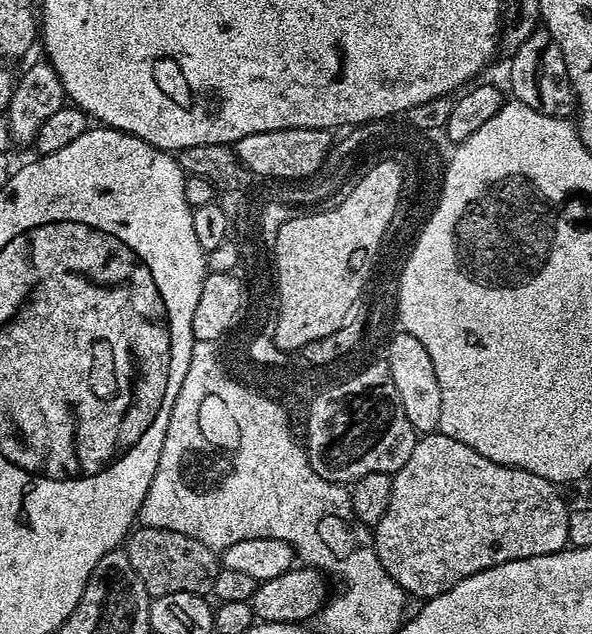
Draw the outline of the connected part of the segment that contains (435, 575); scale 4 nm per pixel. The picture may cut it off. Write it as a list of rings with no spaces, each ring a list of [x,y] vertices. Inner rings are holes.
[[[441,433],[423,434],[414,444],[412,457],[408,457],[408,461],[404,461],[404,465],[395,471],[393,476],[392,501],[388,501],[388,513],[384,513],[384,517],[380,517],[378,526],[372,531],[374,551],[380,557],[380,565],[384,565],[384,569],[390,574],[392,581],[401,585],[407,596],[414,598],[415,595],[418,601],[435,599],[440,593],[452,589],[460,581],[464,581],[484,569],[504,565],[508,561],[520,561],[528,557],[540,557],[541,555],[551,555],[557,551],[567,550],[568,517],[571,508],[566,507],[561,493],[558,492],[561,490],[555,484],[549,483],[544,477],[536,477],[532,473],[522,471],[519,467],[505,467],[496,461],[488,461],[488,457],[476,453],[476,449],[468,449],[468,445],[464,445],[452,437]]]

